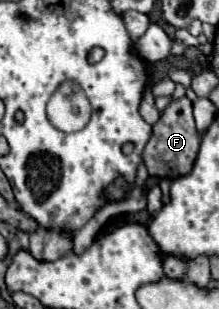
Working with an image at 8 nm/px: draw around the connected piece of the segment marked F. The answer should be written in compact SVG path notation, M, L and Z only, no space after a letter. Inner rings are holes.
M189 97L173 99L163 111L159 121L153 125L151 139L147 141L143 149L143 163L147 167L147 173L151 177L167 177L167 179L177 179L179 175L189 175L191 167L195 165L195 155L199 153L199 135L195 129L195 119L193 119L193 103Z

